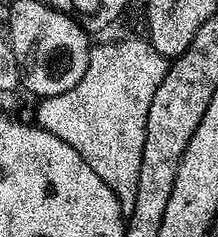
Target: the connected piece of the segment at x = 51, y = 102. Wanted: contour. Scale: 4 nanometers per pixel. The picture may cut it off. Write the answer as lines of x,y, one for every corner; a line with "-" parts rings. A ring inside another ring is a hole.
132,37
117,45
92,49
86,75
70,91
43,98
36,109
35,124
70,143
90,168
114,191
125,214
134,211
138,191
138,171
142,167
142,147
146,143
146,115
158,83
166,75
169,58
158,55
146,39

